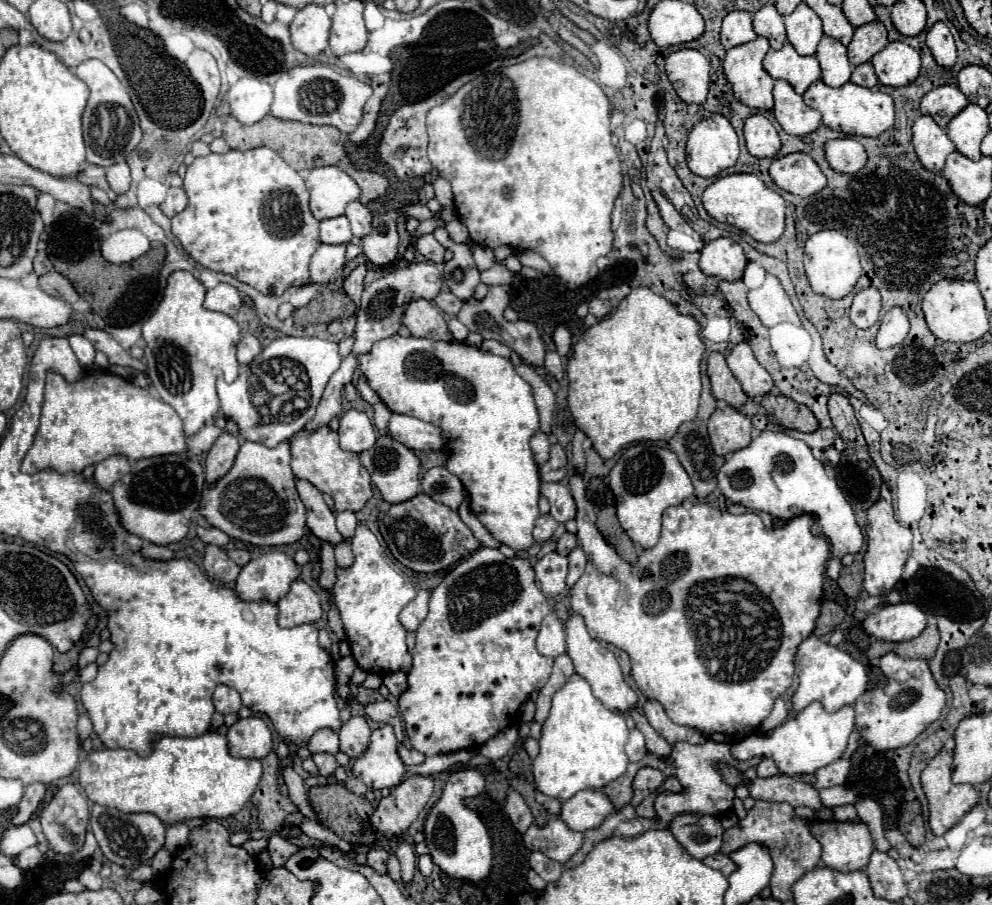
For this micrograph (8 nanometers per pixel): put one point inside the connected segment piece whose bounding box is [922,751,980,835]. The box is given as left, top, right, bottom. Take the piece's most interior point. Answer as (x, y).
(948, 802)

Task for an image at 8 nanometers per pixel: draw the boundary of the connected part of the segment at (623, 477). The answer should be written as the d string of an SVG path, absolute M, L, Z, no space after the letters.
M636 443L622 451L620 459L608 473L610 489L616 495L616 515L634 543L652 547L660 539L662 513L670 505L680 505L694 493L694 485L678 461L676 453L654 443Z

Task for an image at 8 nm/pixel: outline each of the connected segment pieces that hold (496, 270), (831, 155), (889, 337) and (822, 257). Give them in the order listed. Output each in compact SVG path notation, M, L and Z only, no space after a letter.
M494 263L490 269L486 269L486 271L480 273L480 278L484 285L492 287L492 285L500 285L500 283L508 283L510 285L512 279L514 279L514 275L508 269L504 269L502 265Z
M844 137L826 143L826 159L830 167L838 173L856 173L866 165L868 155L856 139Z
M892 307L882 317L882 323L876 335L876 347L888 349L892 345L898 345L908 335L908 329L910 329L910 321L908 321L906 311L902 307Z
M820 231L820 233L812 235L804 247L804 267L806 267L806 277L812 285L812 289L816 293L832 297L832 299L846 297L862 275L856 247L840 231Z

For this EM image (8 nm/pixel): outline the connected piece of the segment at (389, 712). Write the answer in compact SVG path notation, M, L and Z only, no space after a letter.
M384 699L384 701L378 701L378 703L366 705L366 715L368 715L372 721L394 725L398 744L404 743L405 729L403 727L403 721L400 713L398 713L398 709L396 709L390 701Z

